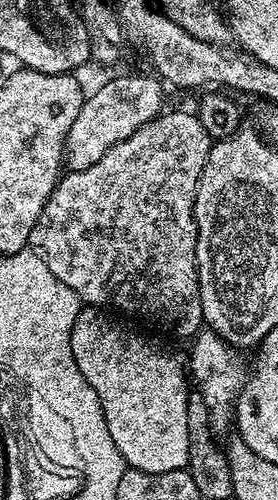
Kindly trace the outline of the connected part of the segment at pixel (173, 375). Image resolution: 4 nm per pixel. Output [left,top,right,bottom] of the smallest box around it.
[71,306,189,474]

